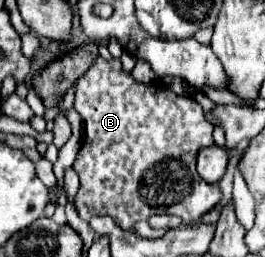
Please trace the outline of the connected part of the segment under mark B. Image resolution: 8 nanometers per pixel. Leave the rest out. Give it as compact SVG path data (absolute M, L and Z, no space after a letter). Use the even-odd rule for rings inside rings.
M98 59L76 83L74 109L84 121L86 137L78 151L72 169L80 177L80 189L74 195L76 209L84 221L94 215L110 215L118 227L134 229L138 221L148 221L152 215L178 215L184 223L198 221L222 197L220 187L206 183L196 171L196 155L200 149L210 147L214 127L204 119L202 107L192 97L182 97L166 85L138 83L130 73L122 71L120 59Z

